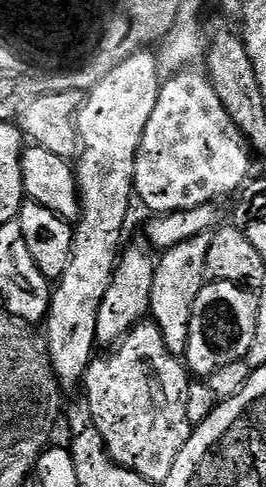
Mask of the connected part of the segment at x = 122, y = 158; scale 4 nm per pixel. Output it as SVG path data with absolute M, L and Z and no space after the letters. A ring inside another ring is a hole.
M139 50L124 62L120 62L120 66L116 66L88 92L82 101L82 109L78 112L80 151L76 157L76 179L80 211L76 217L74 245L70 251L70 261L64 274L53 285L50 312L44 321L44 335L48 342L52 366L55 374L58 375L59 385L66 390L69 390L73 384L81 385L85 381L90 361L96 355L96 318L100 310L100 302L104 302L104 294L114 276L114 266L118 262L120 249L124 244L122 231L126 228L126 215L130 212L130 200L132 204L135 199L136 154L140 146L140 138L144 138L144 126L148 126L148 118L152 118L152 110L156 110L156 98L162 88L162 80L158 71L158 57L153 51L146 51L150 50Z

